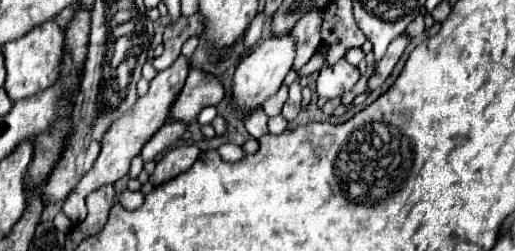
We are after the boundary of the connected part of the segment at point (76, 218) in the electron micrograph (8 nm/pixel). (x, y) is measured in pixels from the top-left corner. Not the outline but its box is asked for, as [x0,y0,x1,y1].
[62,56,190,222]

